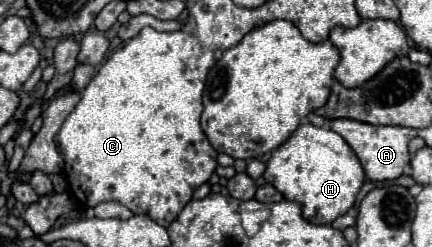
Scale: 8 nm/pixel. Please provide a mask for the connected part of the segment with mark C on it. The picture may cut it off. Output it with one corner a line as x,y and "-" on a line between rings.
145,27
123,49
115,51
85,87
81,101
57,135
65,157
65,175
75,200
87,209
103,201
119,201
133,213
145,213
155,223
169,227
191,201
193,191
207,183
217,167
217,151
207,141
199,121
205,77
213,65
213,49
199,45
187,31
161,33

